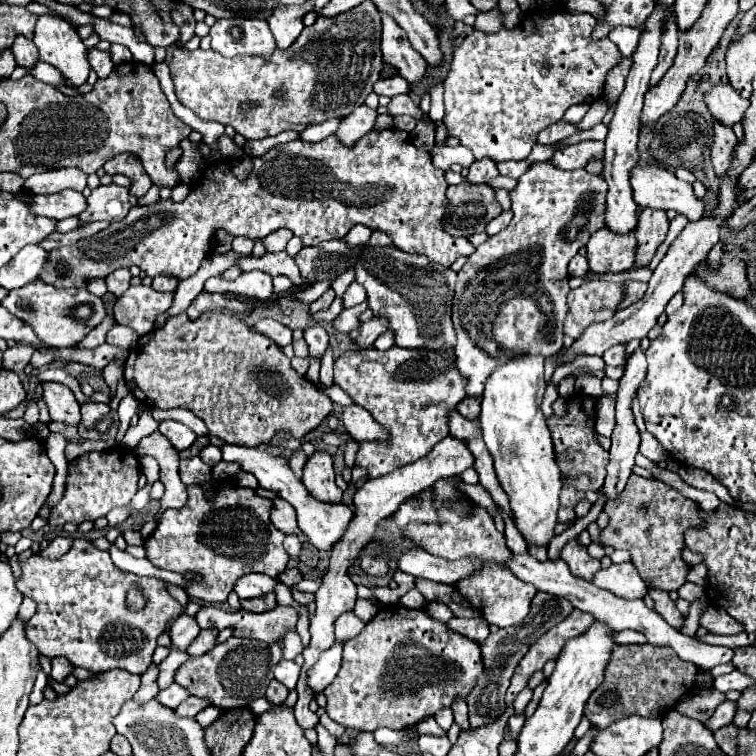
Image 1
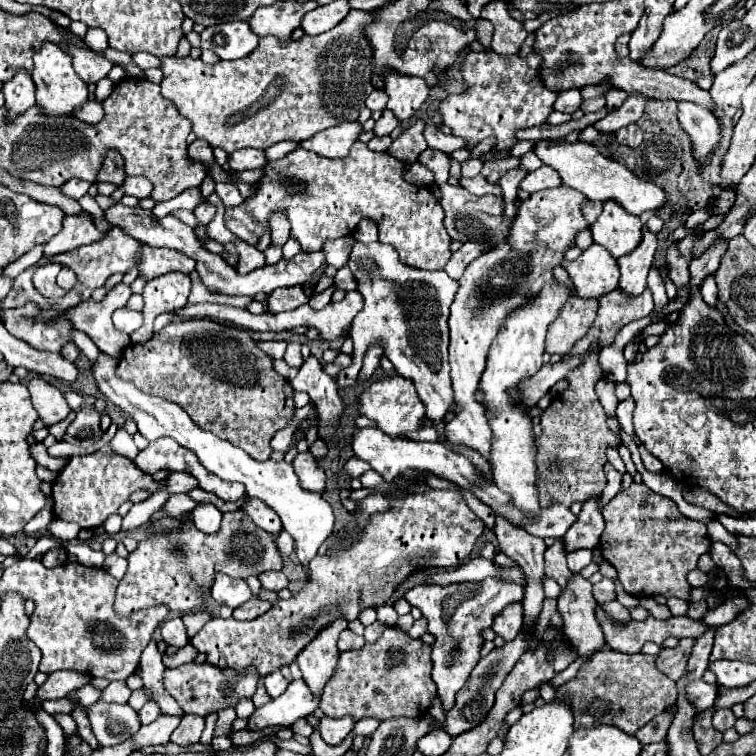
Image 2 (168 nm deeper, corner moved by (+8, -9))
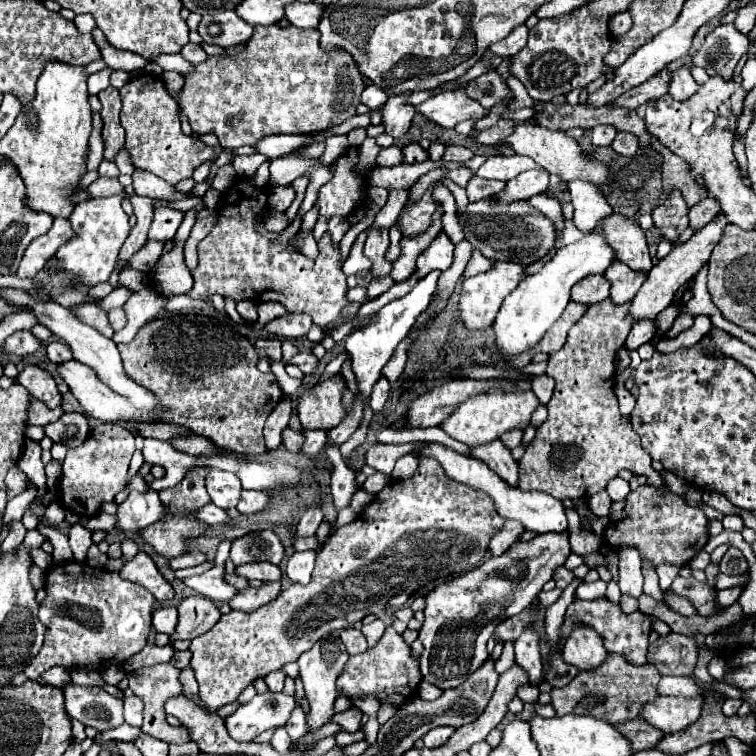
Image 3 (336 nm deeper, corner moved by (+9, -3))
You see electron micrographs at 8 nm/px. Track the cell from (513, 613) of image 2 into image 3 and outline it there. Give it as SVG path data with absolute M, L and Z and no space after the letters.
M507 641L503 647L501 657L495 661L495 671L497 673L505 673L511 665L515 663L515 655L513 655L513 641Z

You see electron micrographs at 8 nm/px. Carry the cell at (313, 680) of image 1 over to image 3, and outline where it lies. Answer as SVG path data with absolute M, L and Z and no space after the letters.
M281 693L255 695L249 703L225 719L227 733L235 741L253 741L259 733L271 727L283 727L295 709L295 697Z

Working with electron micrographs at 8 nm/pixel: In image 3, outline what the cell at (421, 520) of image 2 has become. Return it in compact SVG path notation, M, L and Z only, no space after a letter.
M419 457L419 469L413 477L391 481L381 493L377 493L377 497L385 497L385 501L373 499L353 523L339 527L327 537L325 545L317 551L313 577L307 585L291 585L281 591L277 599L253 613L231 611L221 615L213 629L191 641L191 667L199 683L199 695L211 711L233 703L257 677L265 677L267 673L281 669L285 663L297 661L301 653L309 651L327 633L351 627L369 613L379 613L391 607L401 609L409 595L429 581L459 575L477 567L485 557L489 539L503 525L503 519L493 511L493 501L487 495L449 479L435 459Z

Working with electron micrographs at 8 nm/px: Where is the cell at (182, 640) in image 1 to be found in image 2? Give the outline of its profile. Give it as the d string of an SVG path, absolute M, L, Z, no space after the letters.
M174 617L174 619L168 619L162 623L162 639L168 643L168 645L174 645L174 647L184 647L188 645L188 637L186 637L186 627L182 623L180 617Z

